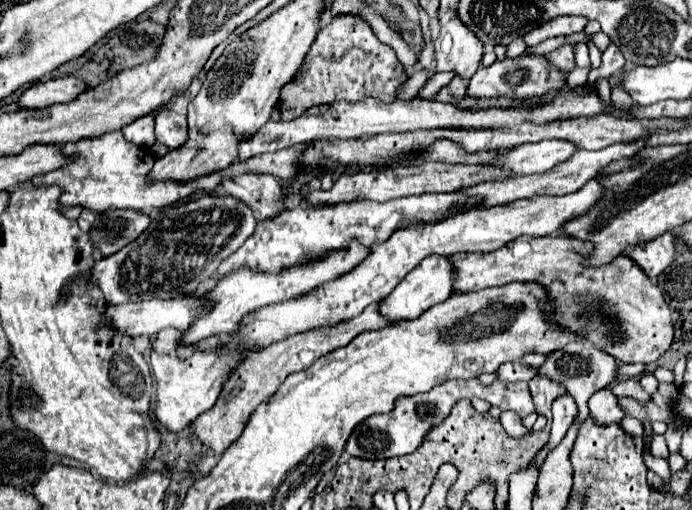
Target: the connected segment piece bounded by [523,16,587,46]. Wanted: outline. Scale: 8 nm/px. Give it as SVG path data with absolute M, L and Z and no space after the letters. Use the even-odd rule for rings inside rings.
M557 16L549 22L545 22L543 26L531 30L529 34L523 36L527 46L537 46L539 42L551 38L551 36L567 36L567 34L575 34L581 32L585 28L585 20L583 16Z

